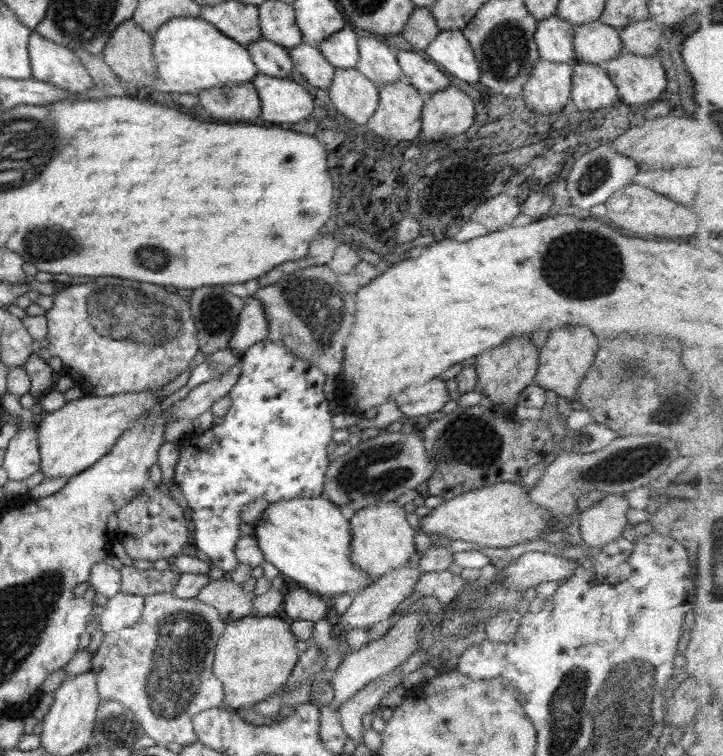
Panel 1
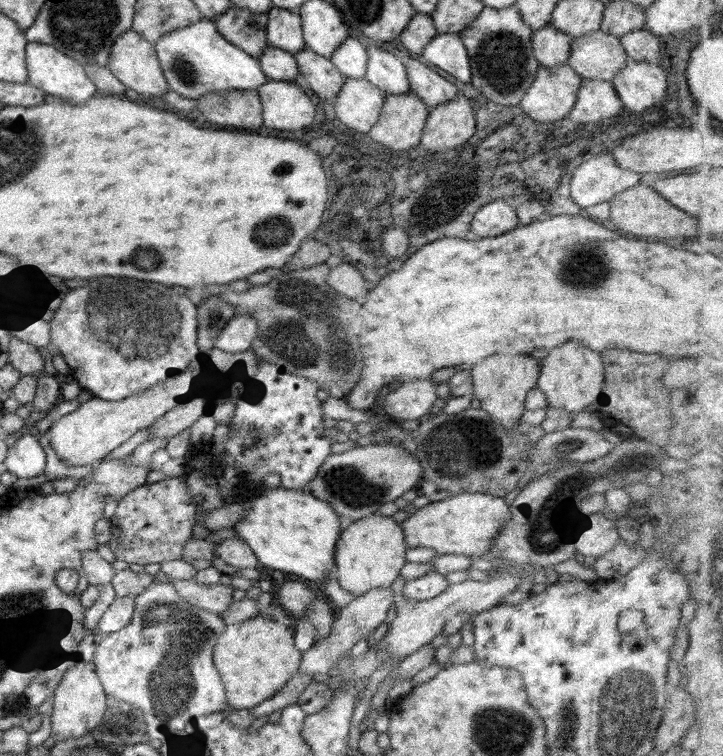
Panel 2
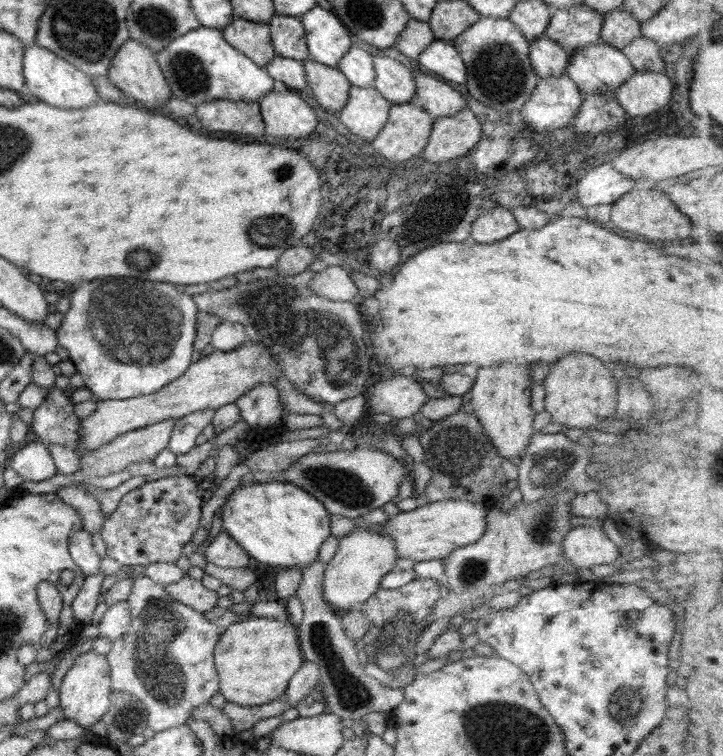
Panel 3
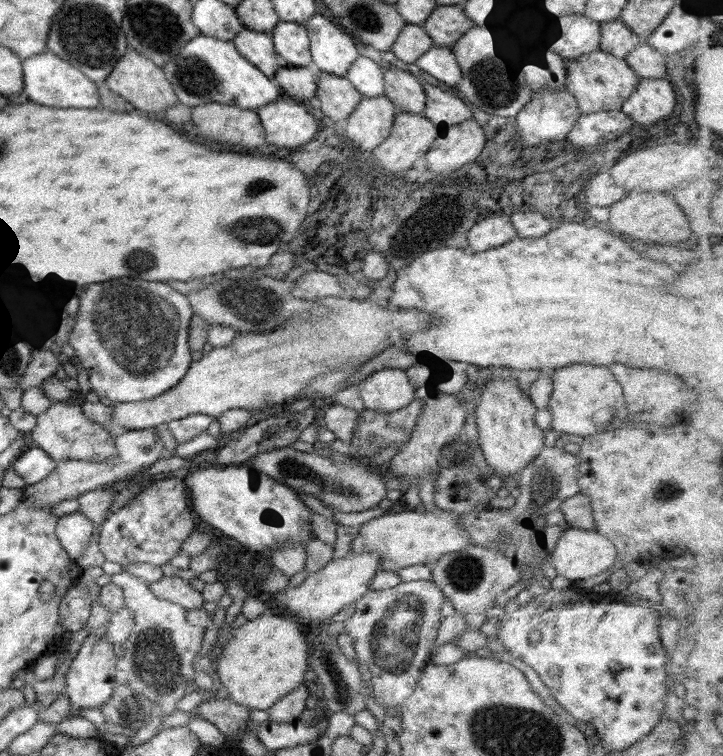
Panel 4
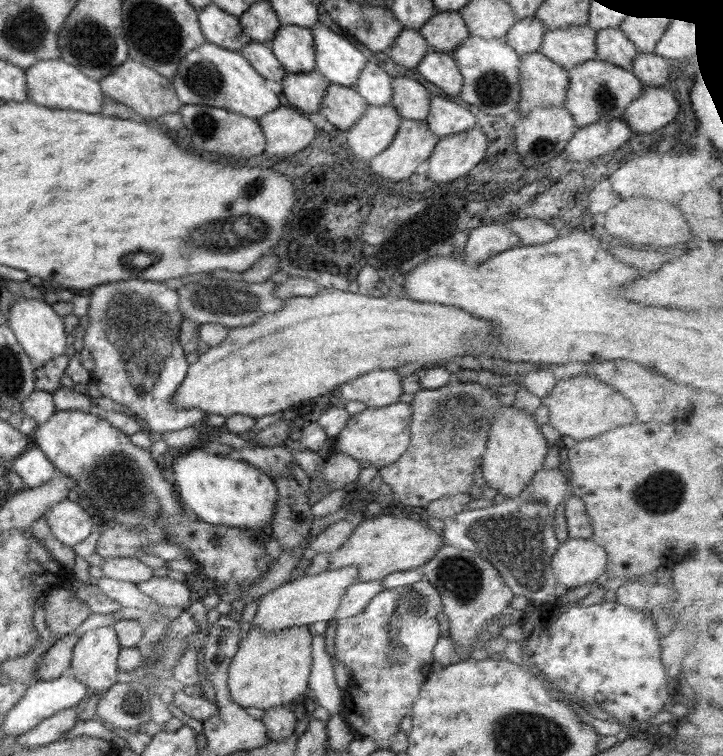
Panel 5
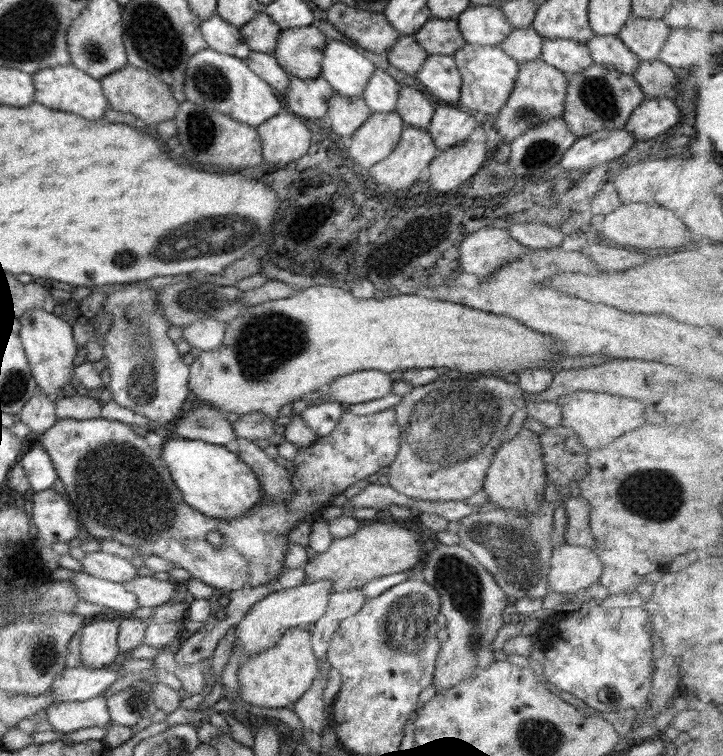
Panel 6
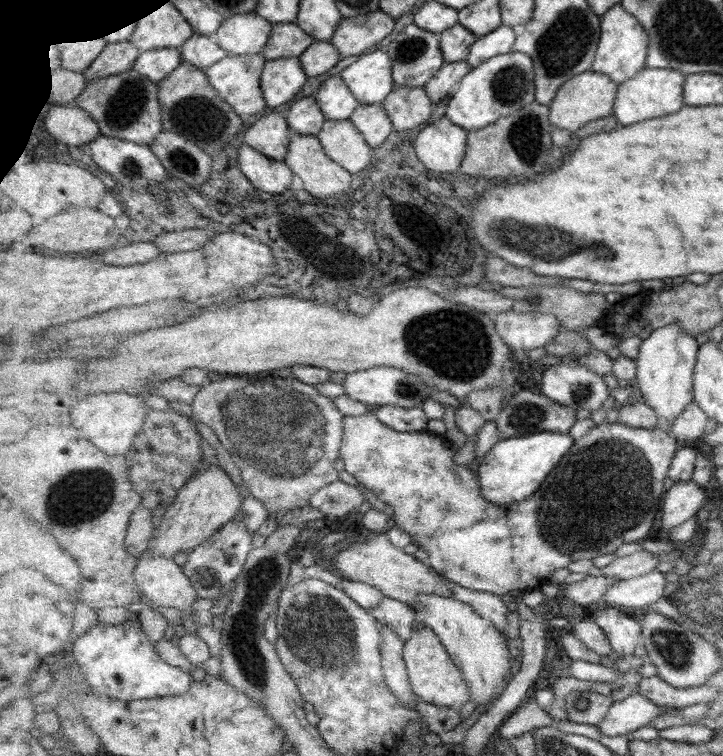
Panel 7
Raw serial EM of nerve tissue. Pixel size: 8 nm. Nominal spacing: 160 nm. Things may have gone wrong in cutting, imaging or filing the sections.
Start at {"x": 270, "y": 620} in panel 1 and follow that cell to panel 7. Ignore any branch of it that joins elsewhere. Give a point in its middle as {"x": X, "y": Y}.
{"x": 432, "y": 675}

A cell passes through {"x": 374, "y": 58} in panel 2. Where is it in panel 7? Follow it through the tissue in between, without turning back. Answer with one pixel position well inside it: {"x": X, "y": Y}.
{"x": 305, "y": 118}

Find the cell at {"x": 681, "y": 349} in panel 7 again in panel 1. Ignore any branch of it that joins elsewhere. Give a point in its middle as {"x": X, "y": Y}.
{"x": 0, "y": 264}

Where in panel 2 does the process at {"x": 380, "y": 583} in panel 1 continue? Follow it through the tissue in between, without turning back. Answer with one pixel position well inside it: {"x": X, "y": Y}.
{"x": 359, "y": 620}

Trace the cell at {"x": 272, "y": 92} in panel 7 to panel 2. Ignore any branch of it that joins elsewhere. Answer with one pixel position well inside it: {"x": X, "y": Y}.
{"x": 445, "y": 50}

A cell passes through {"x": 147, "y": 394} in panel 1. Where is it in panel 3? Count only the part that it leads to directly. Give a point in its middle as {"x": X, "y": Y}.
{"x": 220, "y": 379}

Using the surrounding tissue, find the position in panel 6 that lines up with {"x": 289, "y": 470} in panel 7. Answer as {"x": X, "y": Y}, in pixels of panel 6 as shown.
{"x": 433, "y": 470}

